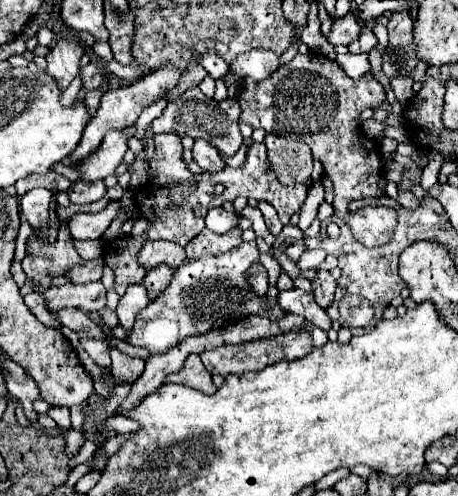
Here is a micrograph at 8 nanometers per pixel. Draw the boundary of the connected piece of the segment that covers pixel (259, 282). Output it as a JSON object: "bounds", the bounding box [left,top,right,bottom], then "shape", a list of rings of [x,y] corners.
{"bounds":[248,265,268,295],"shape":[[[254,265],[250,269],[250,275],[248,275],[248,283],[252,285],[252,289],[258,293],[258,295],[266,295],[266,289],[268,289],[268,273],[262,265]]]}

